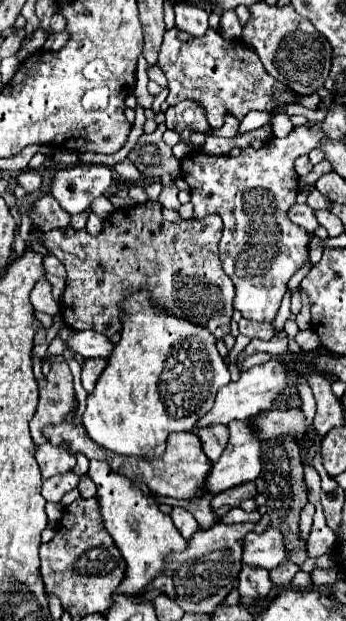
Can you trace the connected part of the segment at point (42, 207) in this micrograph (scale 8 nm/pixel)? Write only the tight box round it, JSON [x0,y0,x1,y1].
[31,195,71,231]

